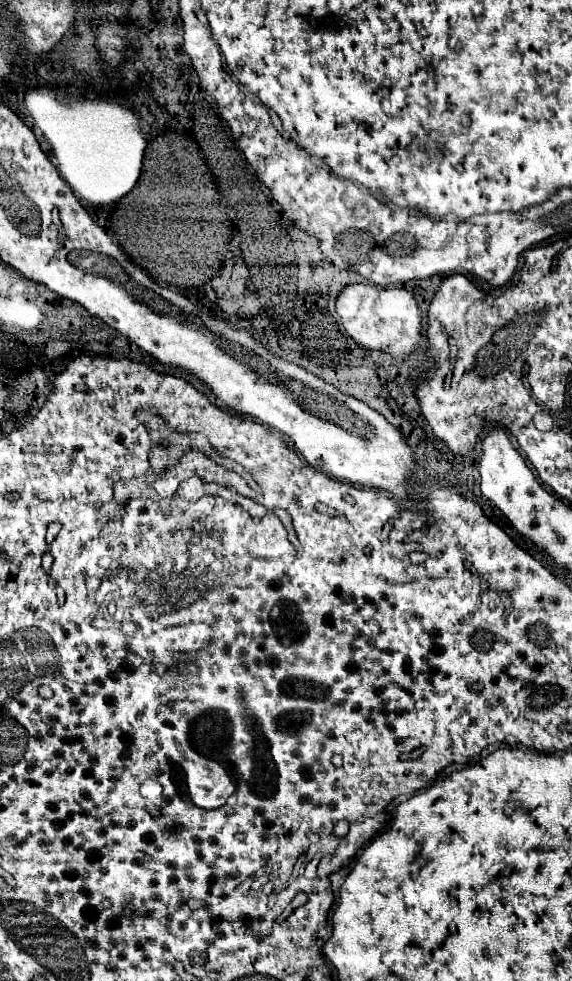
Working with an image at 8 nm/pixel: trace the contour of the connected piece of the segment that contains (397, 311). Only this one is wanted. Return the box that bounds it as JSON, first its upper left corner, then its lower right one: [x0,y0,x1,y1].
[335,284,421,360]

